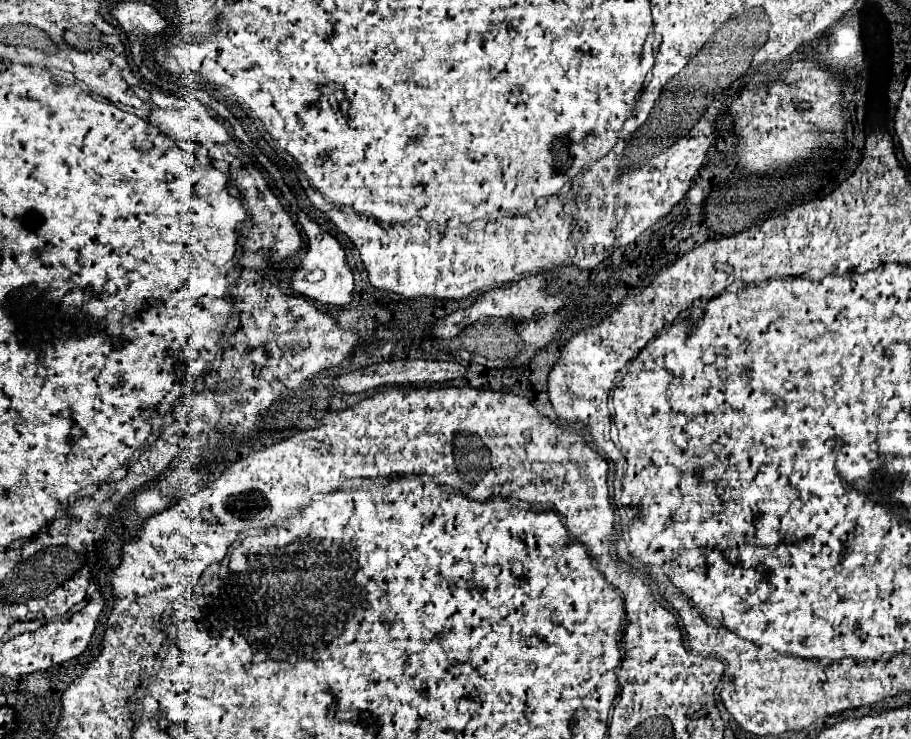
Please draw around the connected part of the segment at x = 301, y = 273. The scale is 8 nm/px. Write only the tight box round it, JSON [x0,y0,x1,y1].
[289,208,353,306]

